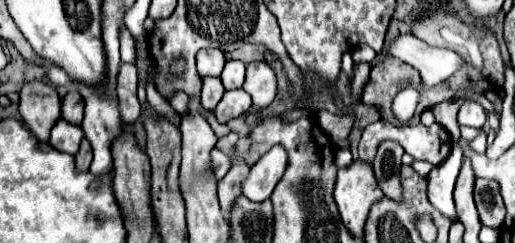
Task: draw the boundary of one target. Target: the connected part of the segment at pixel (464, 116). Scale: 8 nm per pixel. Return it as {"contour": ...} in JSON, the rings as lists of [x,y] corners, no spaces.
{"contour":[[[465,100],[459,108],[459,124],[463,126],[473,126],[473,128],[483,128],[485,120],[487,120],[487,112],[483,110],[483,106],[475,100]]]}

